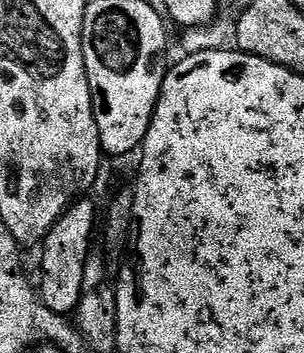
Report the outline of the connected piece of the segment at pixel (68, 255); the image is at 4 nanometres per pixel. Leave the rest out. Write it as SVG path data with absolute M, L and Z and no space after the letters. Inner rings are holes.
M82 197L73 203L49 232L45 234L40 244L41 250L41 287L39 283L39 298L47 309L57 315L66 317L76 312L83 287L84 265L91 252L89 241L93 237L93 223L99 219L99 211L93 208L89 197Z

